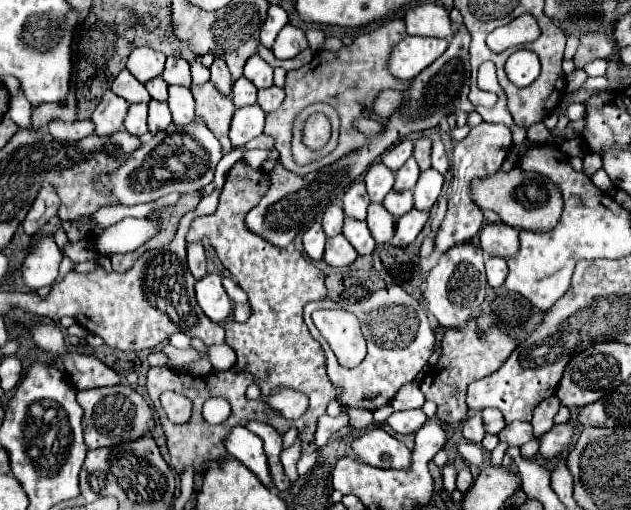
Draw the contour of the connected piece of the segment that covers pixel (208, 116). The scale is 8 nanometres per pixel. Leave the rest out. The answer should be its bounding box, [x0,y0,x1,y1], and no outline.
[190,82,234,154]

